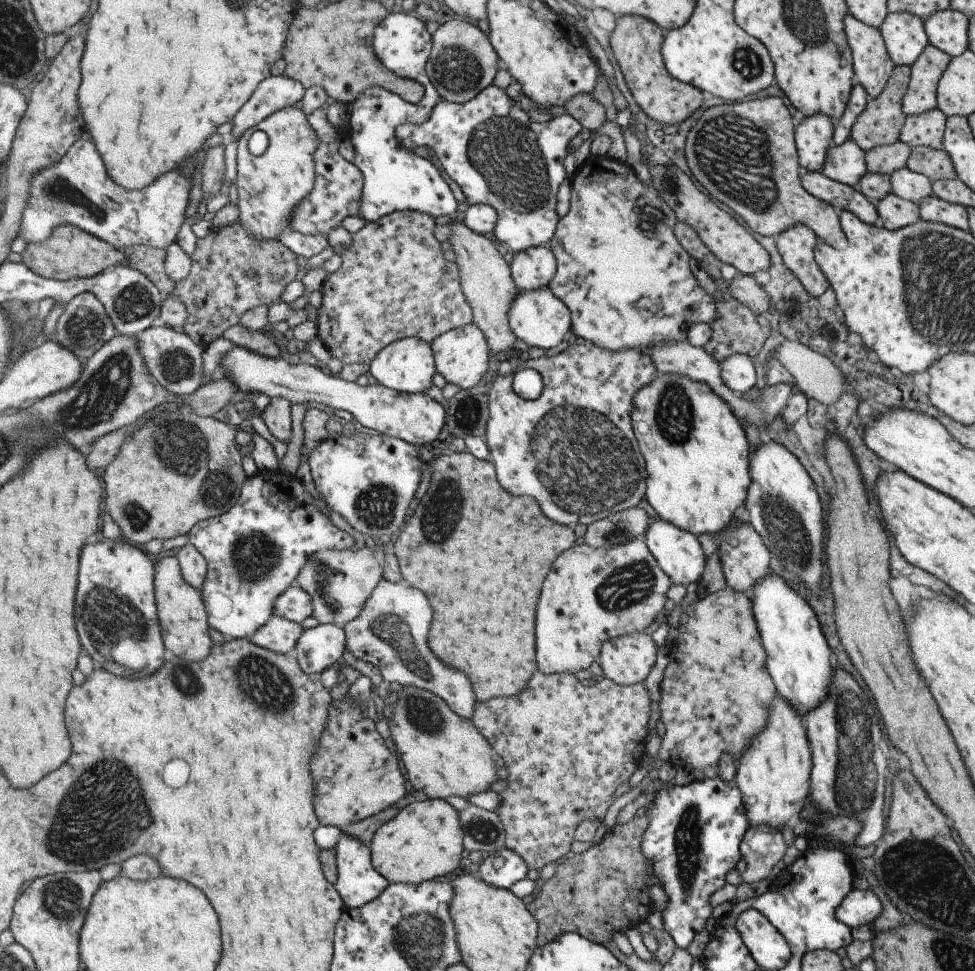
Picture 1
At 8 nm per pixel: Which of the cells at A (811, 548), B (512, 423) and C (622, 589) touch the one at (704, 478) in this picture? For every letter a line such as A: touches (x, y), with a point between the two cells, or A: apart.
A: touches (749, 478)
B: touches (632, 431)
C: apart

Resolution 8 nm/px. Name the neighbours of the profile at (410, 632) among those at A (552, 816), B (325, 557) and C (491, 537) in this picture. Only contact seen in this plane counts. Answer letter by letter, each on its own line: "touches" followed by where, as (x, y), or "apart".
A: touches (472, 711)
B: touches (362, 604)
C: touches (427, 635)

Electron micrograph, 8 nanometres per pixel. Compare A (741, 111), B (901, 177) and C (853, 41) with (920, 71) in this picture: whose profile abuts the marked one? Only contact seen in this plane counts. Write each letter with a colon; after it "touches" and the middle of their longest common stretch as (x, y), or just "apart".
A: apart
B: apart
C: apart

